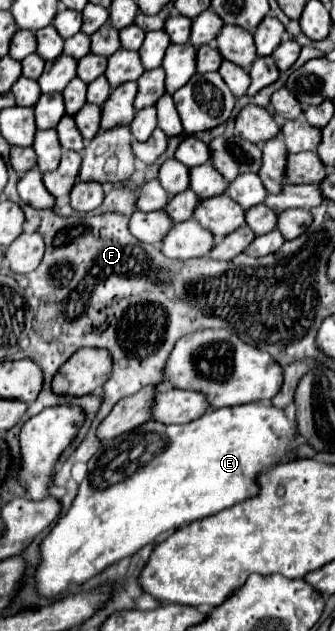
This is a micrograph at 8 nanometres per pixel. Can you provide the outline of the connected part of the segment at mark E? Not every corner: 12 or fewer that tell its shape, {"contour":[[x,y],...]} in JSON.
{"contour":[[274,405],[102,443],[38,547],[54,599],[256,495]]}

